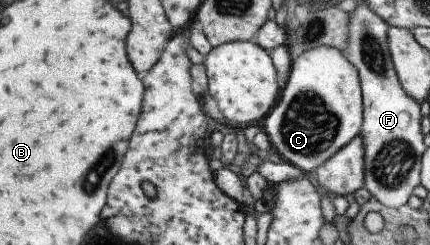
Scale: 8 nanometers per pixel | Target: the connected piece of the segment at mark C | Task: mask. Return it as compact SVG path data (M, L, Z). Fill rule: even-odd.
M316 47L294 59L287 87L263 121L264 131L283 159L306 174L316 171L360 135L364 109L364 92L357 66L338 47Z

